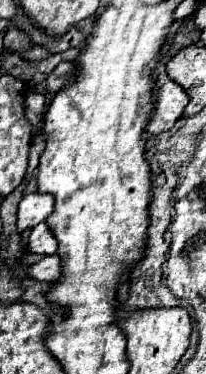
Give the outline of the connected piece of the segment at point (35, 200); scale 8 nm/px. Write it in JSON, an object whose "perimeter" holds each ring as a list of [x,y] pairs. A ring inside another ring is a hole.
{"perimeter":[[[28,194],[22,198],[18,208],[18,232],[32,230],[40,222],[44,222],[54,210],[54,198],[50,194]]]}

